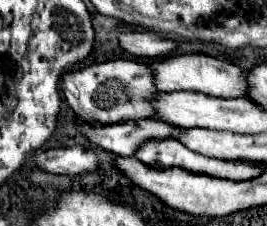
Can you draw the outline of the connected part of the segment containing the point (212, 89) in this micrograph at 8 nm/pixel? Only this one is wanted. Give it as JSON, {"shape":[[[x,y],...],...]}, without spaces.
{"shape":[[[205,54],[173,56],[163,62],[153,62],[151,70],[155,72],[155,86],[161,92],[193,90],[193,92],[203,92],[207,96],[219,96],[219,98],[239,98],[239,96],[247,96],[249,92],[249,72],[241,70],[237,64],[217,60]]]}

